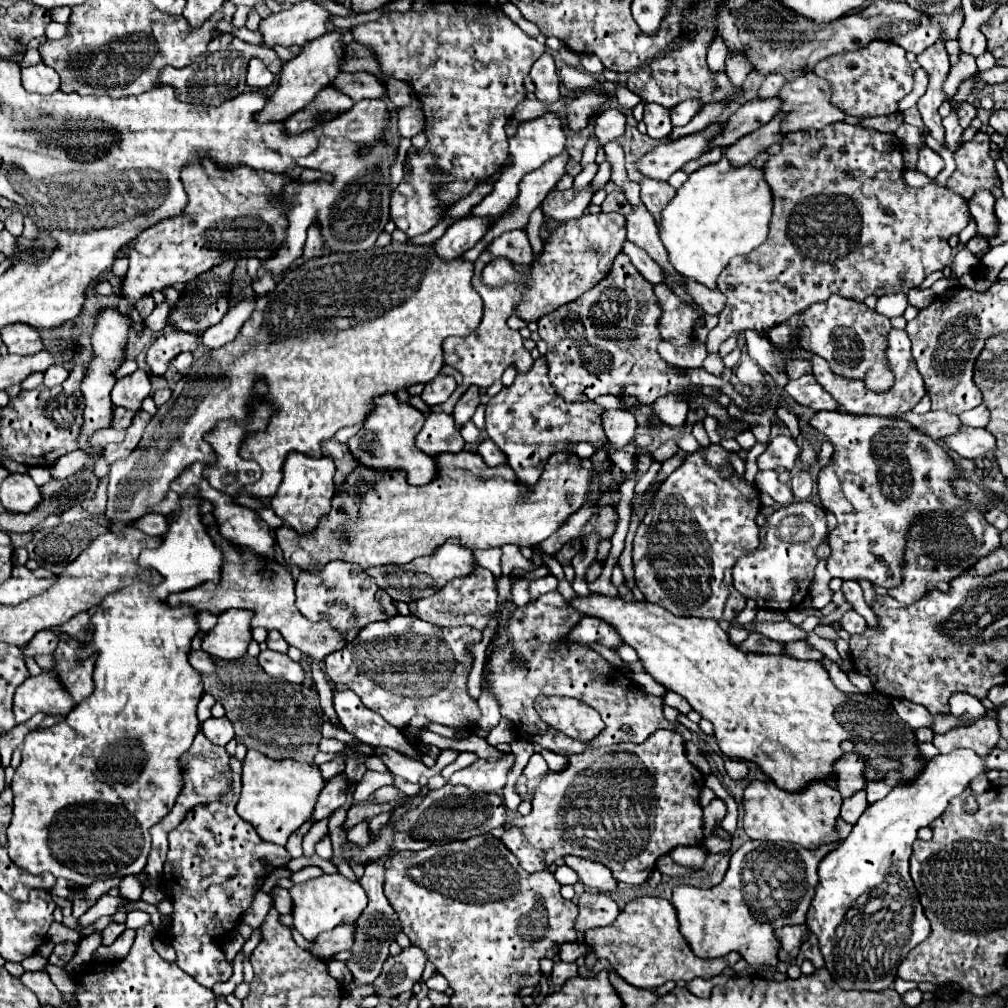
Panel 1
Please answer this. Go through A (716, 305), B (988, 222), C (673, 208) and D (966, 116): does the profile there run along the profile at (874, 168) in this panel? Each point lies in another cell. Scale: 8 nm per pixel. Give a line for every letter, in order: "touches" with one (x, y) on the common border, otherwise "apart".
A: touches (725, 299)
B: touches (968, 208)
C: touches (767, 228)
D: apart

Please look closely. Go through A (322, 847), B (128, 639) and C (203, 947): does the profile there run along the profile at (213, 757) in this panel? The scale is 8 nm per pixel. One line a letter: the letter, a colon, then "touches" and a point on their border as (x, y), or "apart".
A: apart
B: touches (174, 802)
C: touches (189, 811)

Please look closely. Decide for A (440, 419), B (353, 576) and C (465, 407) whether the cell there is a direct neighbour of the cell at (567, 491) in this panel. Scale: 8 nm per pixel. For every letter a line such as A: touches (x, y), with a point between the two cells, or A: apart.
A: touches (447, 452)
B: touches (331, 561)
C: apart

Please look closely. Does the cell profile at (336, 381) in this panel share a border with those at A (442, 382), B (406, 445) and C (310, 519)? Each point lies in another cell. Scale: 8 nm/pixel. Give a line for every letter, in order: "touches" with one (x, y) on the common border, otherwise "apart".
A: touches (431, 379)
B: touches (377, 398)
C: touches (283, 467)

